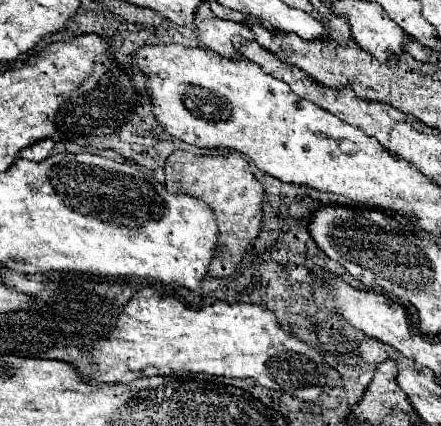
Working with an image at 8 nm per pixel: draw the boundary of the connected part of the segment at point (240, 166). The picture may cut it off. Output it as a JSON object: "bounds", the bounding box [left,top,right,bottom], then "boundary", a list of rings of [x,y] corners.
{"bounds":[166,151,262,277],"boundary":[[[174,151],[166,159],[166,189],[170,193],[192,195],[206,203],[218,221],[220,251],[212,257],[208,273],[212,277],[228,277],[236,271],[246,247],[252,243],[254,235],[260,233],[262,221],[262,185],[254,179],[250,163],[238,155],[194,155],[188,151]]]}

